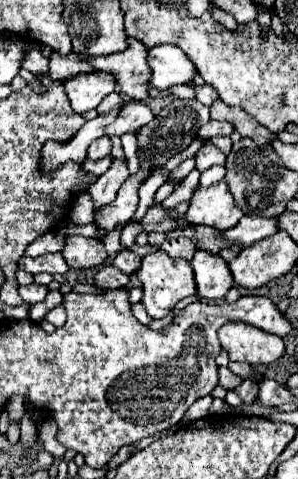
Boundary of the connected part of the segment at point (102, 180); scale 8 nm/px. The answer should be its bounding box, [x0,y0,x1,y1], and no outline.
[89,160,129,210]

